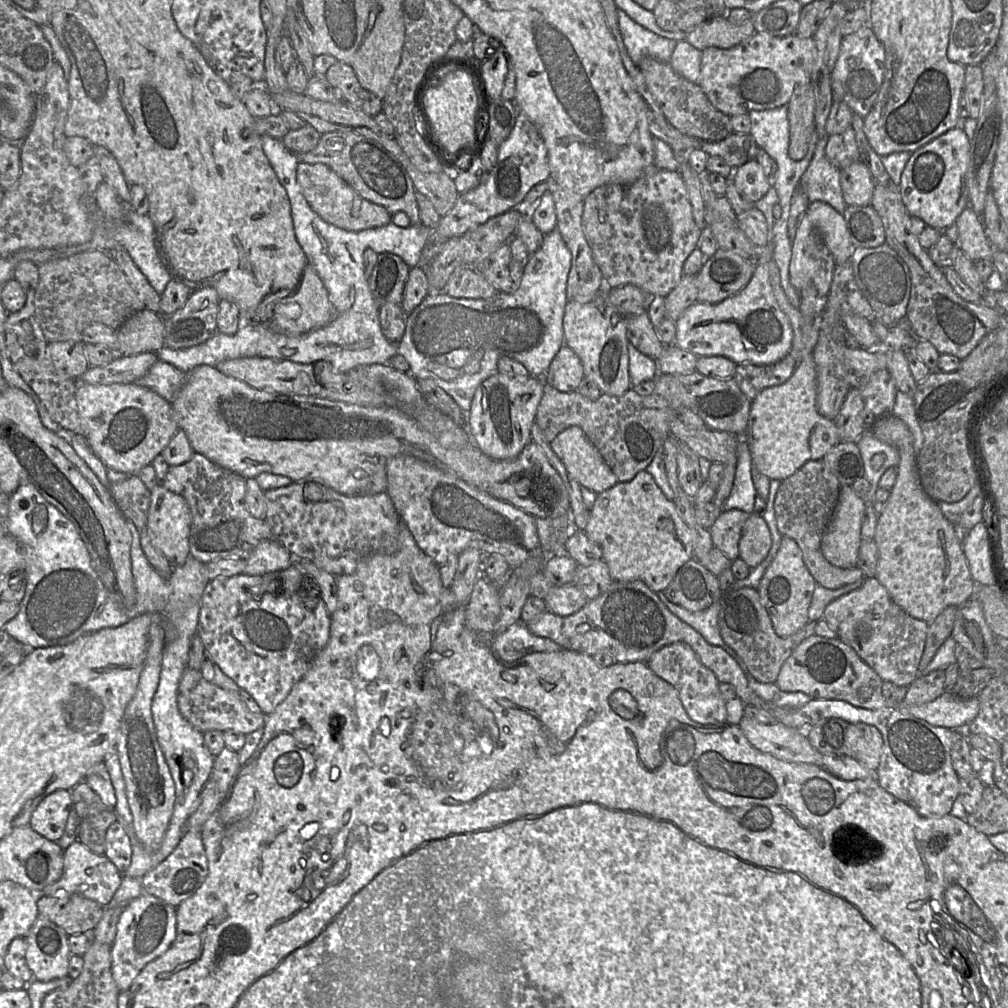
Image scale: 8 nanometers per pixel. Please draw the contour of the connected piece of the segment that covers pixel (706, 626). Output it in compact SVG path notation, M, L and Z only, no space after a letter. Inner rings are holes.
M662 591L658 592L657 595L672 614L696 630L709 644L725 649L727 654L748 670L744 661L732 648L725 644L721 637L718 625L721 601L714 602L711 606L702 611L693 612L668 601Z

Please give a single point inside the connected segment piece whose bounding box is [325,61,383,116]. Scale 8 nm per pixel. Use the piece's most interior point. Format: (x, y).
(341, 75)

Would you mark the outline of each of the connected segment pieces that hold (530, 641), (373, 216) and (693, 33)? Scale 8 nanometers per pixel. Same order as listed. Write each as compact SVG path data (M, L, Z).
M518 621L494 636L494 649L501 660L514 663L535 652L556 652L560 645L549 638L534 635L527 624Z
M300 162L297 181L310 207L326 222L348 231L381 227L392 221L392 215L381 205L362 198L336 172L322 163Z
M725 15L707 20L687 33L685 41L700 51L708 47L731 48L756 32L753 20L731 23Z

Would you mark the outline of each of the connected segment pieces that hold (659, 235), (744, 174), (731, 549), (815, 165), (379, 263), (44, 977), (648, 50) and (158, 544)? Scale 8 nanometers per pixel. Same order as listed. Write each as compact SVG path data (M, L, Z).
M655 166L630 185L595 188L584 199L582 229L606 287L631 284L663 297L679 284L684 262L698 248L702 232L693 219L679 172Z
M756 159L749 160L735 168L731 180L746 199L753 204L772 187Z
M742 510L722 511L709 533L715 548L730 560L739 558L739 540L743 526L750 514Z
M828 134L820 137L813 158L800 179L800 189L810 202L822 201L843 214L847 204L840 184L840 170L826 157L825 148Z
M378 254L368 285L379 308L385 303L401 304L409 271L410 267L399 256Z
M38 915L24 938L27 943L26 963L33 974L33 979L47 982L68 975L71 952L68 935L61 927L47 918Z
M618 8L618 23L624 45L633 61L638 66L642 58L653 57L662 62L669 62L675 49L676 40L655 34L631 19Z
M161 482L150 491L150 499L146 531L154 546L161 551L172 567L181 566L190 556L188 538L192 515L188 503L179 494L166 489Z

